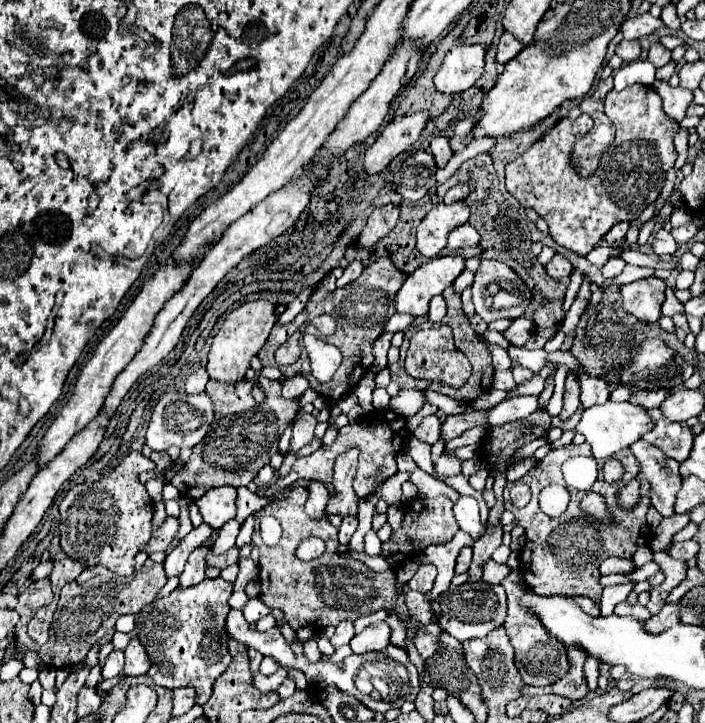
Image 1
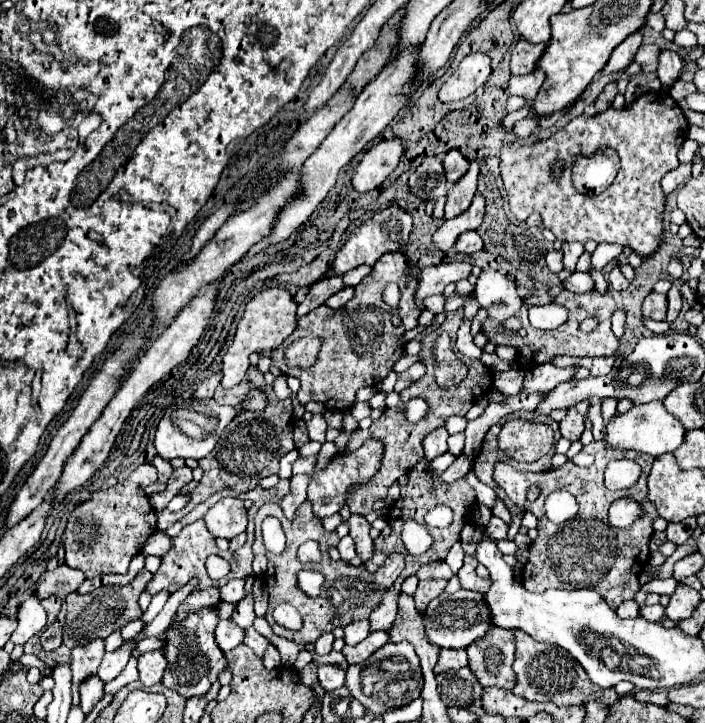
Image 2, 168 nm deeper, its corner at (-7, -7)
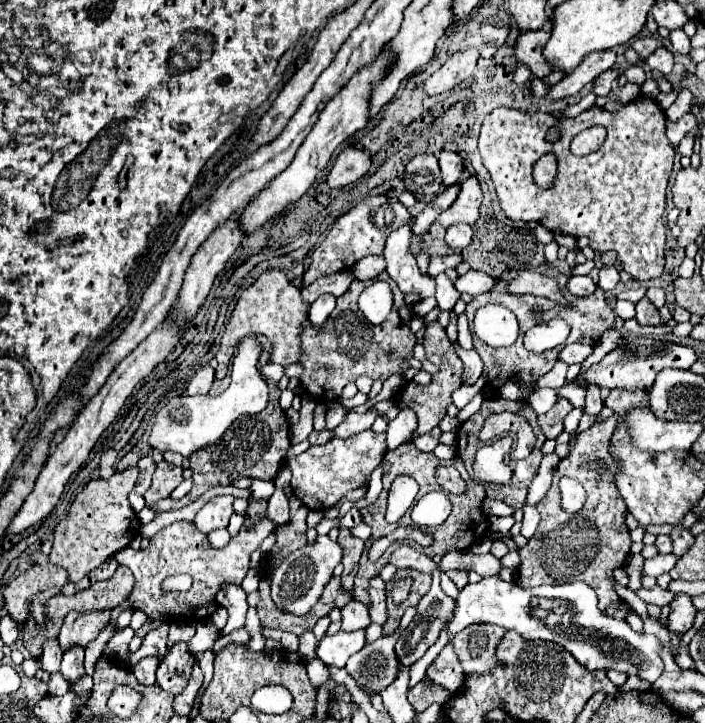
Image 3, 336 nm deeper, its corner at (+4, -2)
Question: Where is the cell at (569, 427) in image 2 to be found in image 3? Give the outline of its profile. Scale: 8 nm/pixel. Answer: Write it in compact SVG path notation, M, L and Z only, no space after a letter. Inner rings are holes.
M558 399L558 403L544 415L538 415L538 423L546 435L546 439L556 439L564 431L564 417L572 411L572 403L568 399Z

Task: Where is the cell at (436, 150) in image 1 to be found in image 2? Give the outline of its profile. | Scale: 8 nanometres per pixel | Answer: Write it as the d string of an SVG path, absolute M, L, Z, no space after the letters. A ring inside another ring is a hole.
M449 150L443 164L445 164L445 176L451 184L455 184L469 170L469 160L459 150Z

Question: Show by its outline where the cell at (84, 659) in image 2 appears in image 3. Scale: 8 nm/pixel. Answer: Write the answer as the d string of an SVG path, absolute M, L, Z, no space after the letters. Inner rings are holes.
M110 611L102 613L68 613L64 619L64 625L58 635L58 643L62 651L68 651L68 647L82 647L86 649L106 627L110 621Z

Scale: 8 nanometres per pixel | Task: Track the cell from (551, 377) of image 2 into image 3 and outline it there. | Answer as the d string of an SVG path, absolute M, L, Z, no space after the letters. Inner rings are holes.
M572 343L572 345L566 345L566 347L558 353L558 361L566 363L566 365L572 365L572 363L582 363L582 361L584 361L590 353L592 353L592 347L590 347L590 345Z

